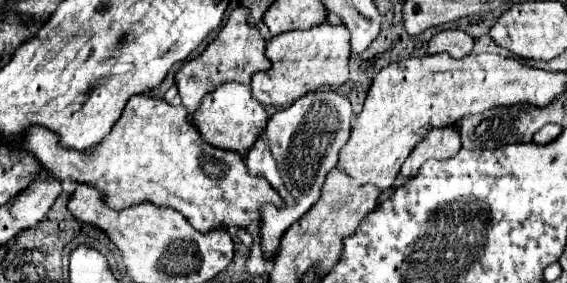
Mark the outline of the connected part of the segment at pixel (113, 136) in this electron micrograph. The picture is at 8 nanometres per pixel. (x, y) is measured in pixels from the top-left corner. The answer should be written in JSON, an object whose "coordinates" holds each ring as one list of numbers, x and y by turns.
{"coordinates":[[136,94,128,100,122,116,112,126,110,134,102,138,100,144,96,144,92,150,76,150,76,148,64,148,60,144,60,138,56,132,50,132,44,126,30,126,24,130,24,136,18,140,18,148,22,152,32,154,44,170,56,178,66,180,72,178,80,184,88,184,104,192,106,204,116,210,124,210,136,204,152,202,160,208,174,208,180,214,184,214,186,220,200,232,208,232,212,228,224,226,224,228,258,228,260,216,258,208,264,202,270,202,274,206,282,206,278,192,264,180,248,176,248,168,244,166,244,160,238,152,220,150,212,144,208,144,196,124,192,124,190,114,184,106,170,106,162,98]]}

